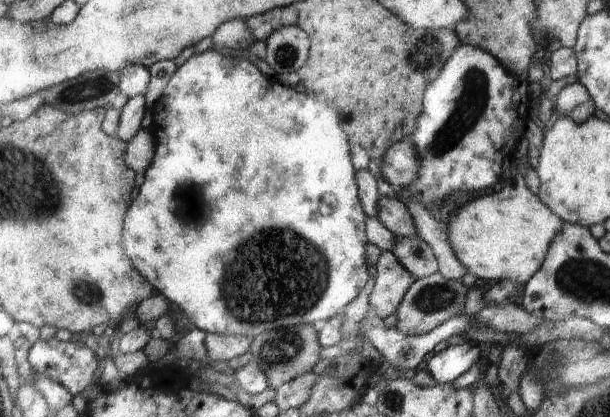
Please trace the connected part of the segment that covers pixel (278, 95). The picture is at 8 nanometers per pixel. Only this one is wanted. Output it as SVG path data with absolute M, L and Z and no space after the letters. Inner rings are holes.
M209 49L206 52L202 52L202 55L194 55L183 65L178 68L178 71L172 77L170 85L166 88L166 93L155 103L153 110L154 115L154 129L156 135L162 133L162 151L158 147L158 155L156 155L156 163L152 164L152 167L146 173L146 183L140 191L140 197L132 203L132 213L128 213L128 221L126 221L126 229L124 229L124 245L128 249L128 255L136 261L136 267L150 279L152 283L164 294L172 303L172 305L180 309L181 313L186 314L188 321L192 323L192 327L200 328L208 333L228 334L228 335L241 335L250 336L255 338L261 333L275 330L276 328L289 328L292 326L312 324L317 327L326 323L331 317L342 314L342 309L360 293L360 289L366 285L368 281L368 273L366 273L366 265L364 265L364 249L366 249L366 233L364 233L364 211L360 203L358 195L358 189L356 189L356 181L354 181L354 169L352 169L352 161L350 161L350 147L348 147L348 139L346 139L346 133L340 129L340 121L338 121L338 115L334 113L334 109L330 109L328 105L322 105L314 99L308 99L304 93L298 93L294 91L292 87L284 87L280 83L274 83L270 79L266 79L258 67L254 63L248 63L248 59L244 59L242 56L238 56L238 59L234 57L224 57L218 50ZM324 193L332 193L338 200L337 206L334 207L332 214L323 215L318 210L318 205L324 197Z

